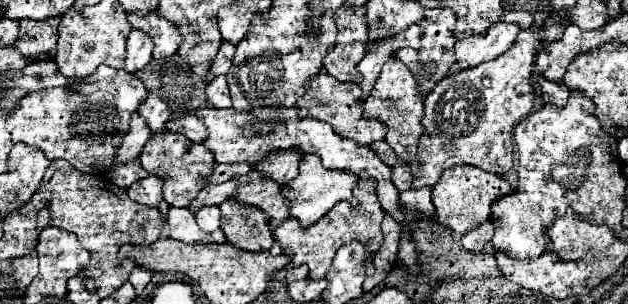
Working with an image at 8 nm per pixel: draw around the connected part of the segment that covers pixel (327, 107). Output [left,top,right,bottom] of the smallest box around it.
[297,74,387,146]

